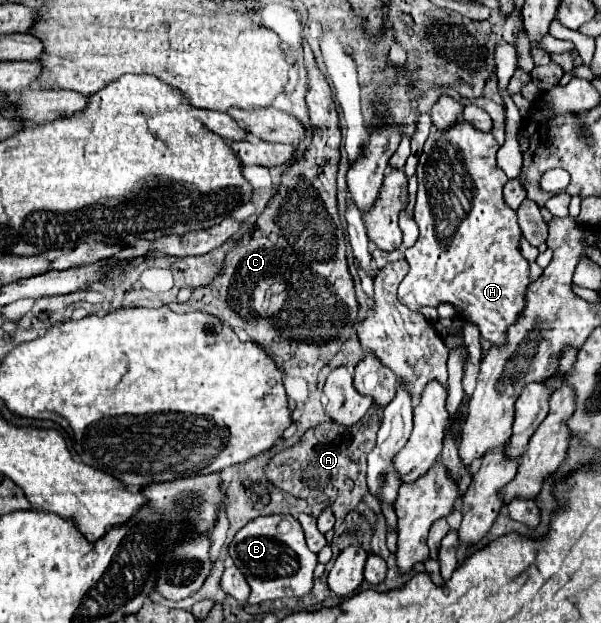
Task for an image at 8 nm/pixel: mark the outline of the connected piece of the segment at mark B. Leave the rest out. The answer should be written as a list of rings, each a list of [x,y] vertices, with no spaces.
[[[266,515],[250,521],[236,533],[228,551],[252,589],[246,599],[252,601],[248,605],[284,597],[302,597],[312,589],[312,573],[318,565],[318,555],[306,547],[304,531],[292,515]]]

